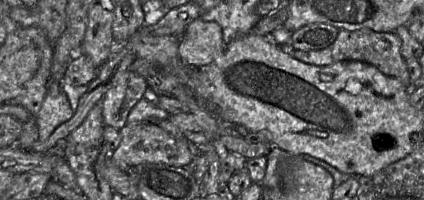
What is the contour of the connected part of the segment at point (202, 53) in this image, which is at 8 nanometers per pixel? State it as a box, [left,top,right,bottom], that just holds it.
[179,17,225,68]

